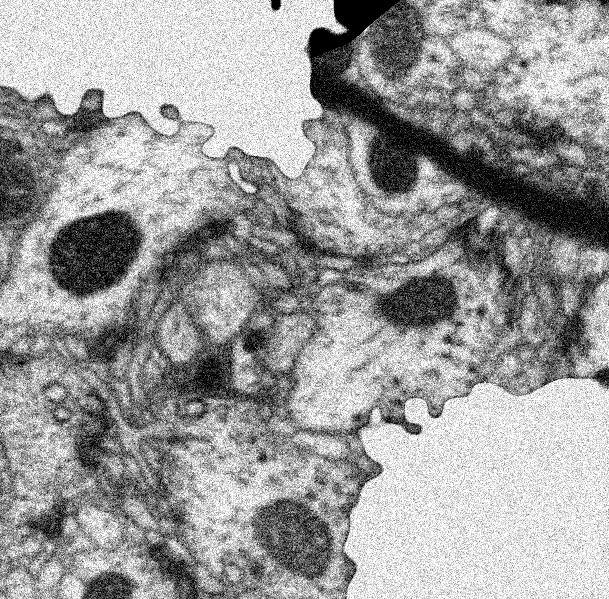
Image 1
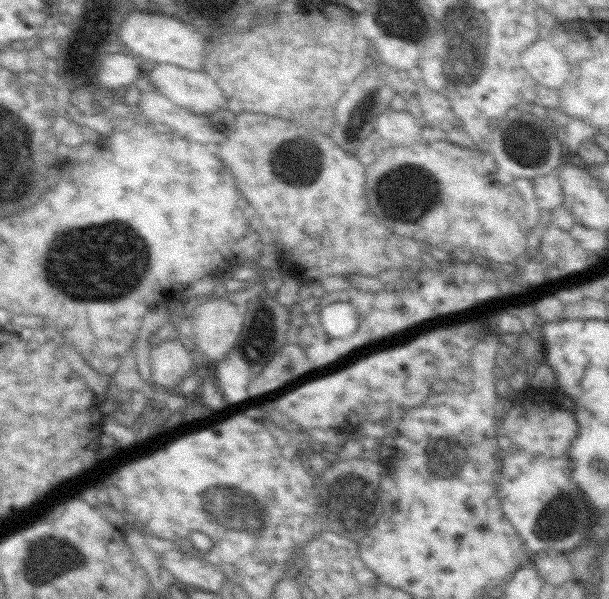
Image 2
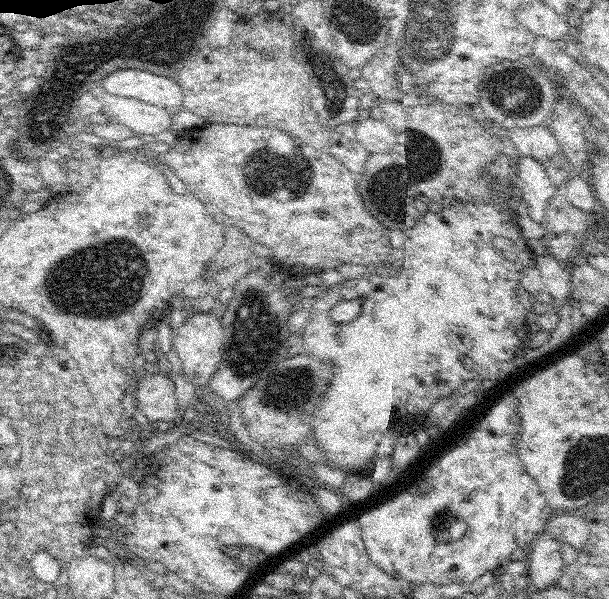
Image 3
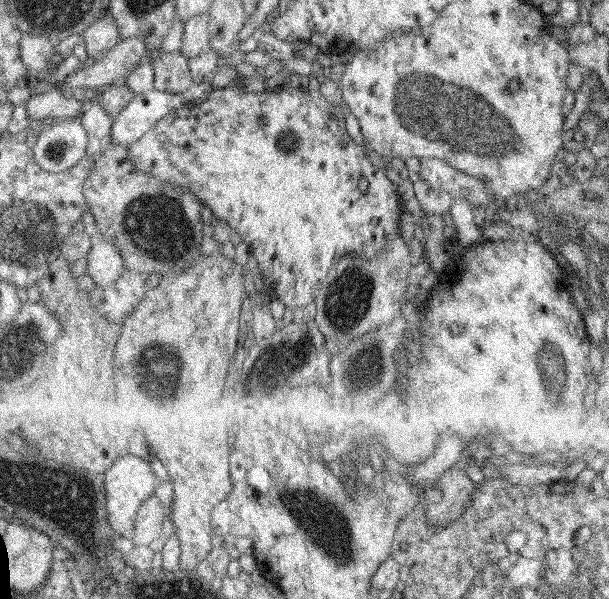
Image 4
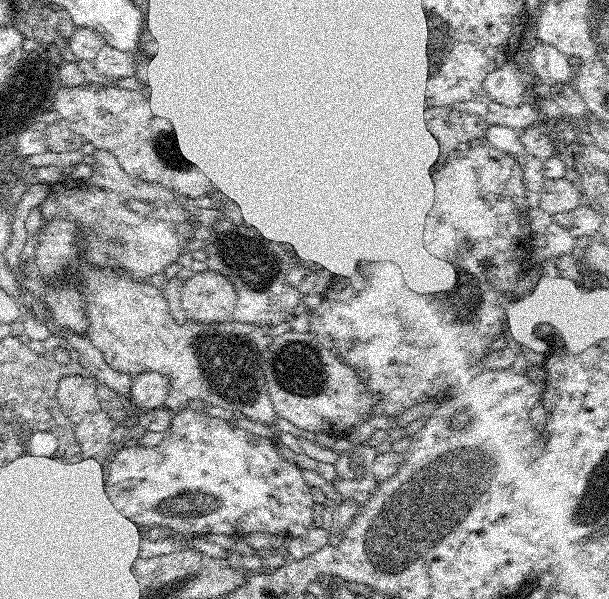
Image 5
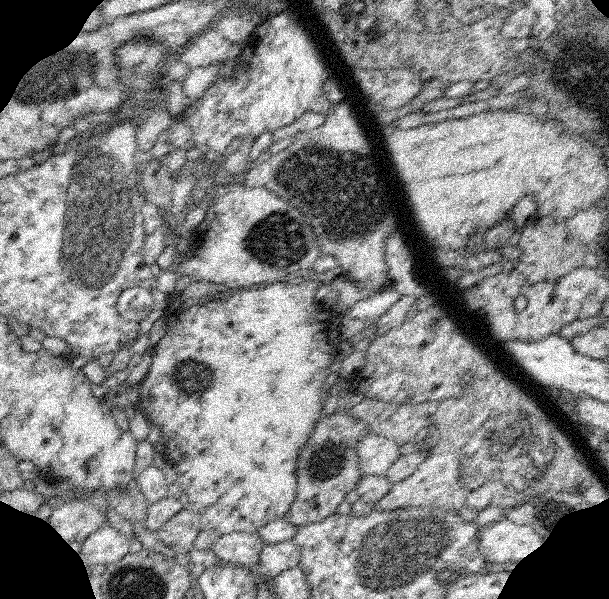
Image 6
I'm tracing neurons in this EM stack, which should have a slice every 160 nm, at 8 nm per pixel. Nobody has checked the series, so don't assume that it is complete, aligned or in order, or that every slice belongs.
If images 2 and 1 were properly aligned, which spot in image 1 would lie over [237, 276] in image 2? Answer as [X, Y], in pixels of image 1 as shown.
[238, 228]

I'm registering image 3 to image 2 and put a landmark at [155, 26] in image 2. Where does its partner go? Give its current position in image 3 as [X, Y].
[123, 71]

